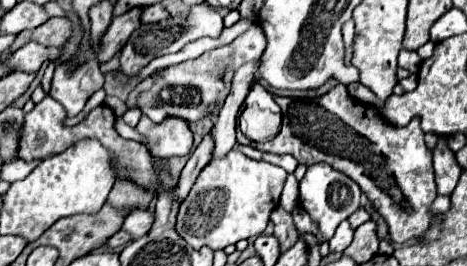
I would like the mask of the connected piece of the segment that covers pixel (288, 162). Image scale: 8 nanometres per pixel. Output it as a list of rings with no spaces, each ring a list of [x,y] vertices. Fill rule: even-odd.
[[[264,153],[262,159],[268,161],[268,163],[278,165],[278,167],[282,167],[282,169],[286,169],[288,173],[294,173],[294,169],[298,167],[298,161],[296,161],[294,157],[290,157],[290,155],[272,155],[272,153]]]

